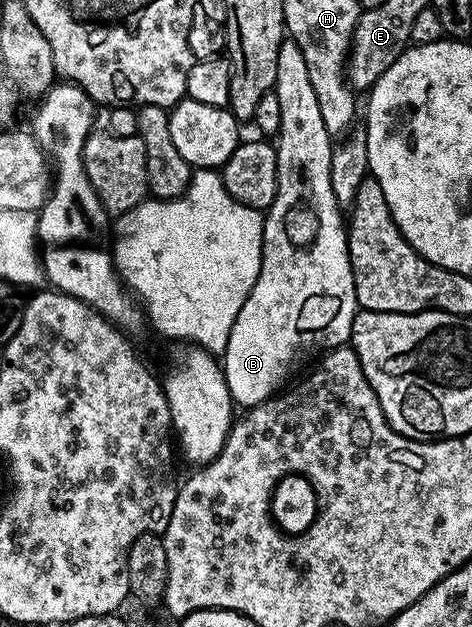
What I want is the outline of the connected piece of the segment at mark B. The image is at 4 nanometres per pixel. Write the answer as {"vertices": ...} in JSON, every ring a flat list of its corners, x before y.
{"vertices":[[285,41,278,49,278,77,274,90,278,97,278,105,282,105,282,125,280,126,278,146,276,147,276,156,280,158,278,161,278,193,264,215,264,244,260,254,258,281,254,281,254,289,250,289,250,297,246,297,246,305,242,305,242,309,238,313,238,321,234,321,234,329,230,329,230,341,222,356,224,380,228,386,228,392,232,394,233,404,240,406,241,403,241,408,244,409,256,407,258,404,265,403,268,399,273,398,289,382,289,380,287,381,288,374,307,355,312,355,315,351,324,353,333,347,345,346,352,338,352,322,358,310,352,266,348,256,346,219,342,214,342,209,336,203,334,189,330,189,330,157,332,156,334,139,333,136,326,133,326,125,322,125,322,113,318,110,318,97,314,97,314,85,310,85,310,73,306,73,306,60,302,58,302,49,298,49,296,43]]}

